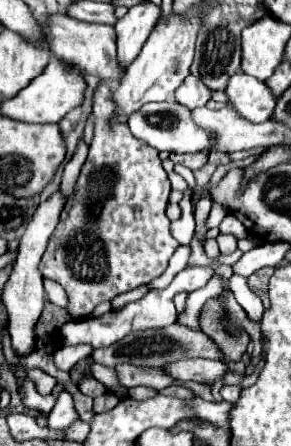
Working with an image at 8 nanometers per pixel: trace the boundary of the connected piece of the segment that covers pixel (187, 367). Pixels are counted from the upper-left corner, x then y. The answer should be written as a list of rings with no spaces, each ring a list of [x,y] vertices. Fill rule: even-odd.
[[[197,358],[197,360],[181,360],[181,362],[171,362],[169,366],[163,366],[165,374],[179,380],[179,382],[189,382],[189,380],[195,380],[195,382],[215,382],[219,378],[223,378],[223,374],[227,374],[227,364],[219,362],[219,360],[203,360],[203,358]]]

